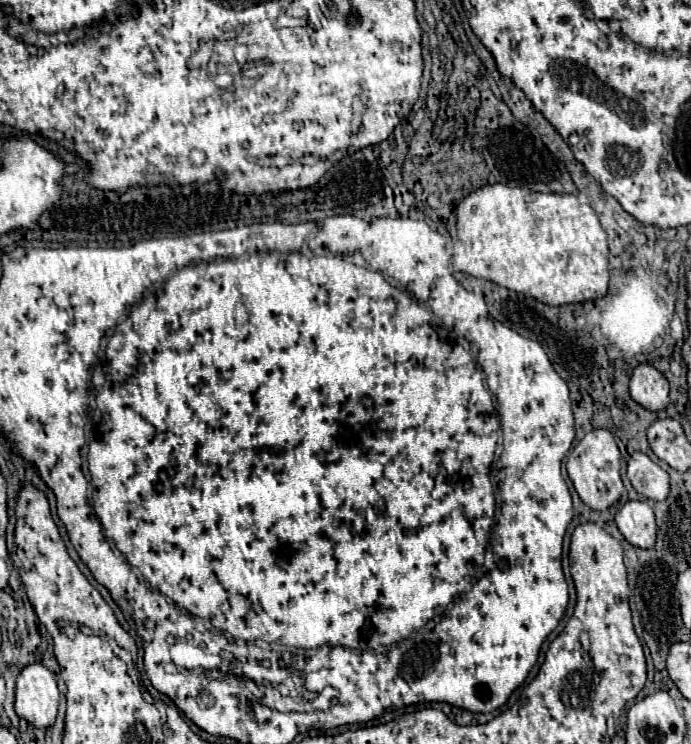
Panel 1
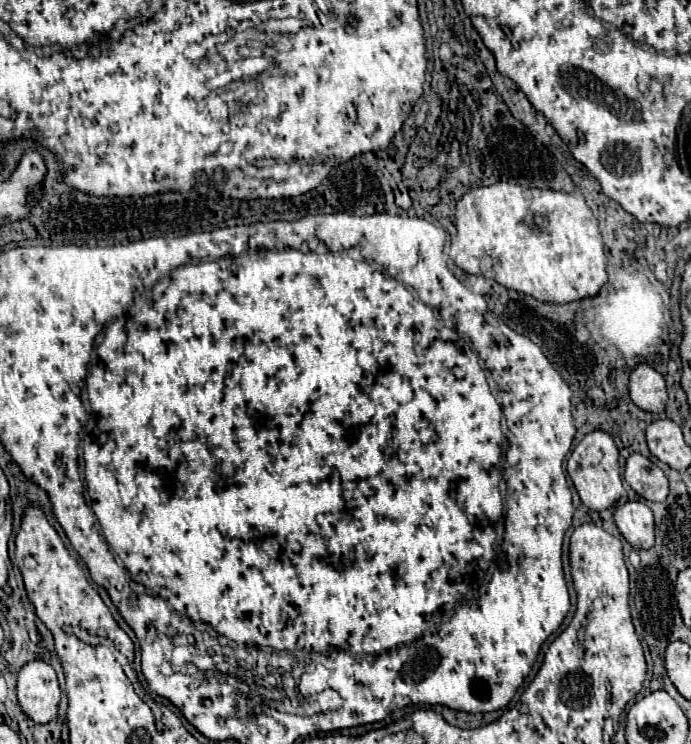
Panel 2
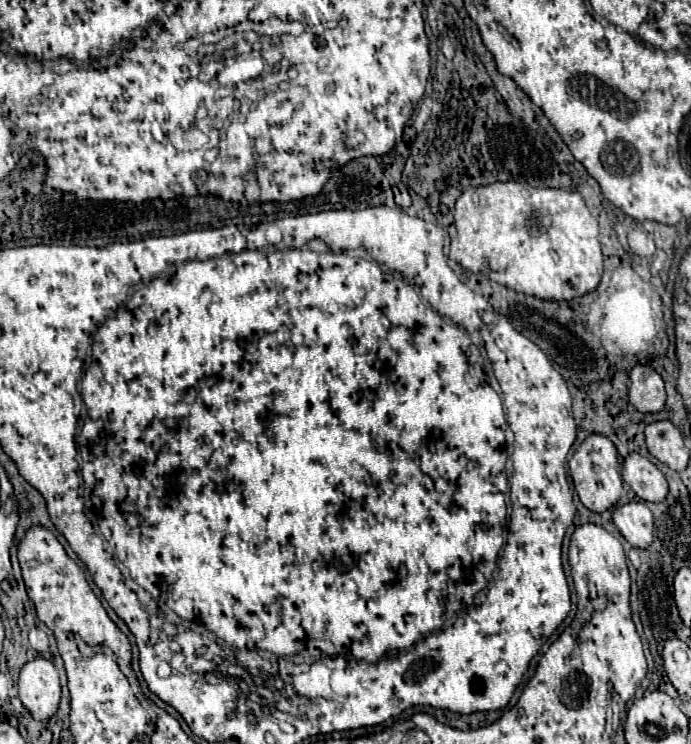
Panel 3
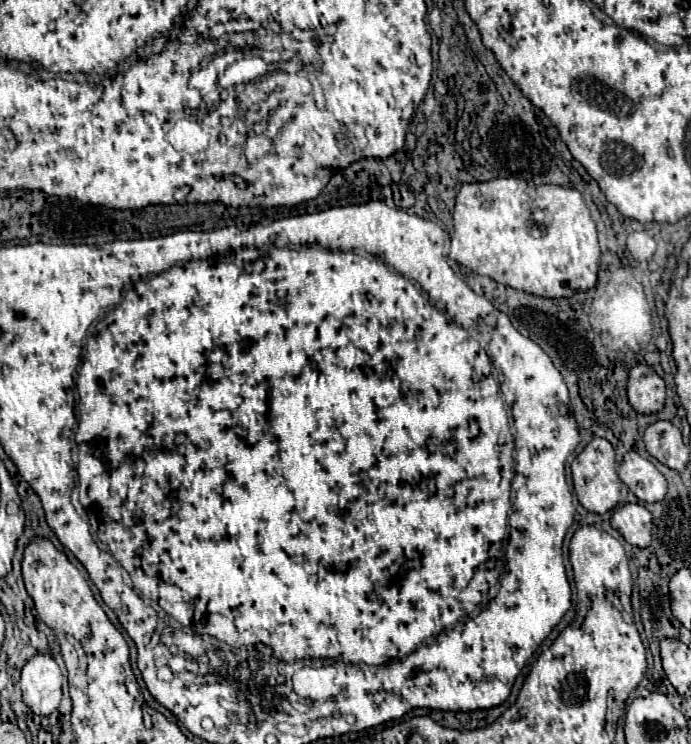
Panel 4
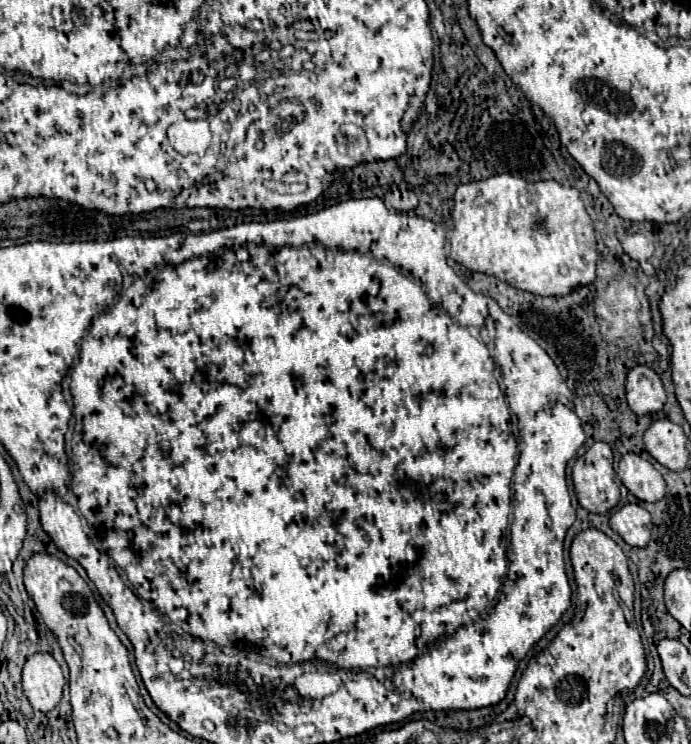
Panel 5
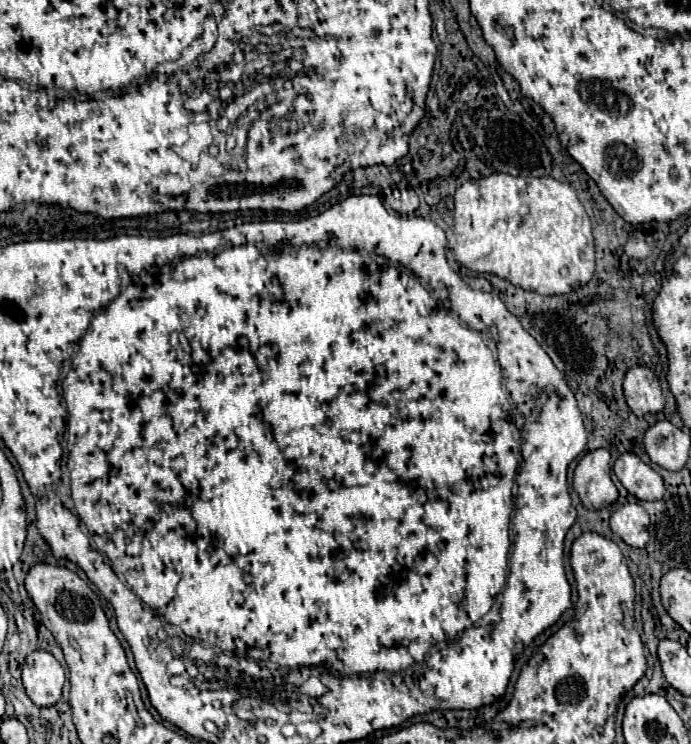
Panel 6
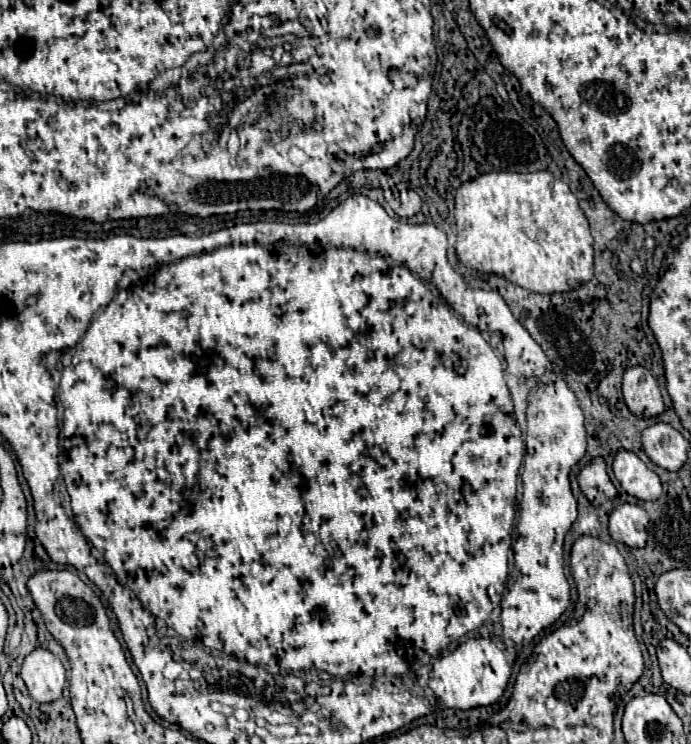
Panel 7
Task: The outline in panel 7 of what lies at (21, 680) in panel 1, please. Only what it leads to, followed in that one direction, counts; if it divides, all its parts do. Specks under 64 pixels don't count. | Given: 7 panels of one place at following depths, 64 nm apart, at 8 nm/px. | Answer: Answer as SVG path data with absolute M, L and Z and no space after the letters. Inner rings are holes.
M36 648L22 664L22 678L36 702L54 702L62 696L66 670L58 656L44 648Z

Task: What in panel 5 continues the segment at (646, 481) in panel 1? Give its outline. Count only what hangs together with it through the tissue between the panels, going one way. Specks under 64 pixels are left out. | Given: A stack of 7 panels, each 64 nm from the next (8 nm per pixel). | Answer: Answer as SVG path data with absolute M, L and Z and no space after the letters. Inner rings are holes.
M628 452L620 458L616 474L620 482L642 502L658 502L664 498L666 482L662 474L644 458Z

